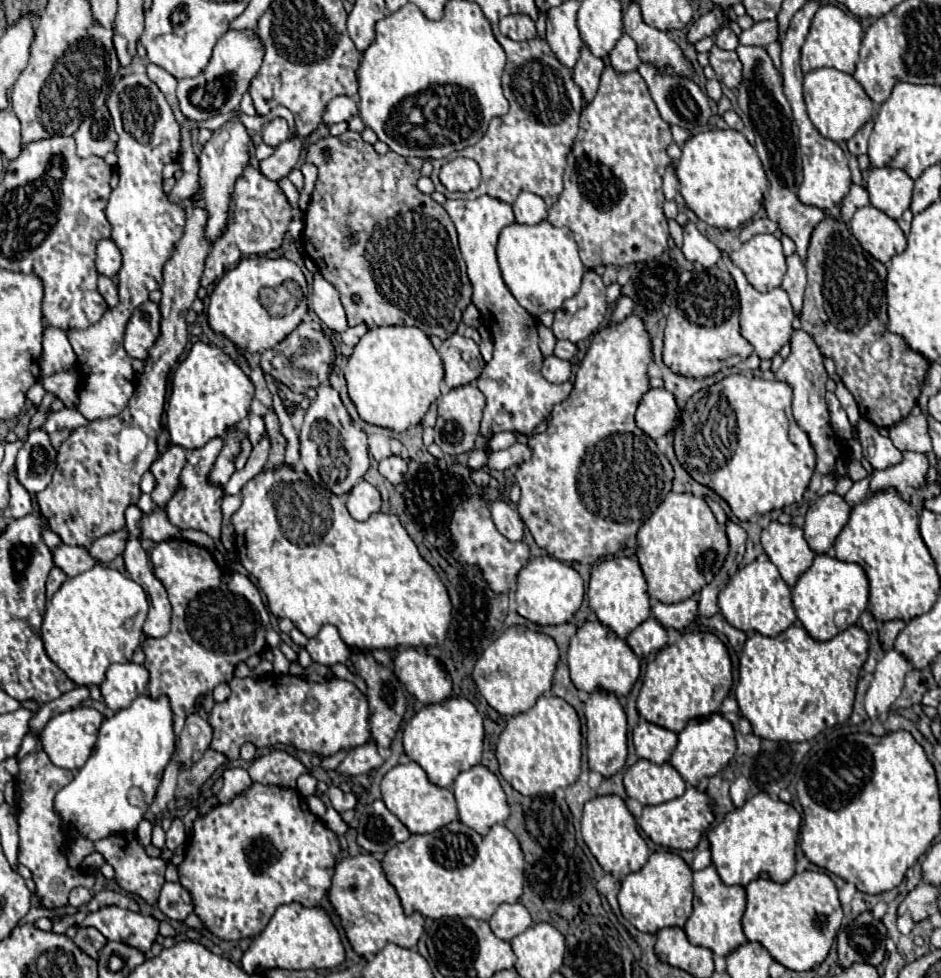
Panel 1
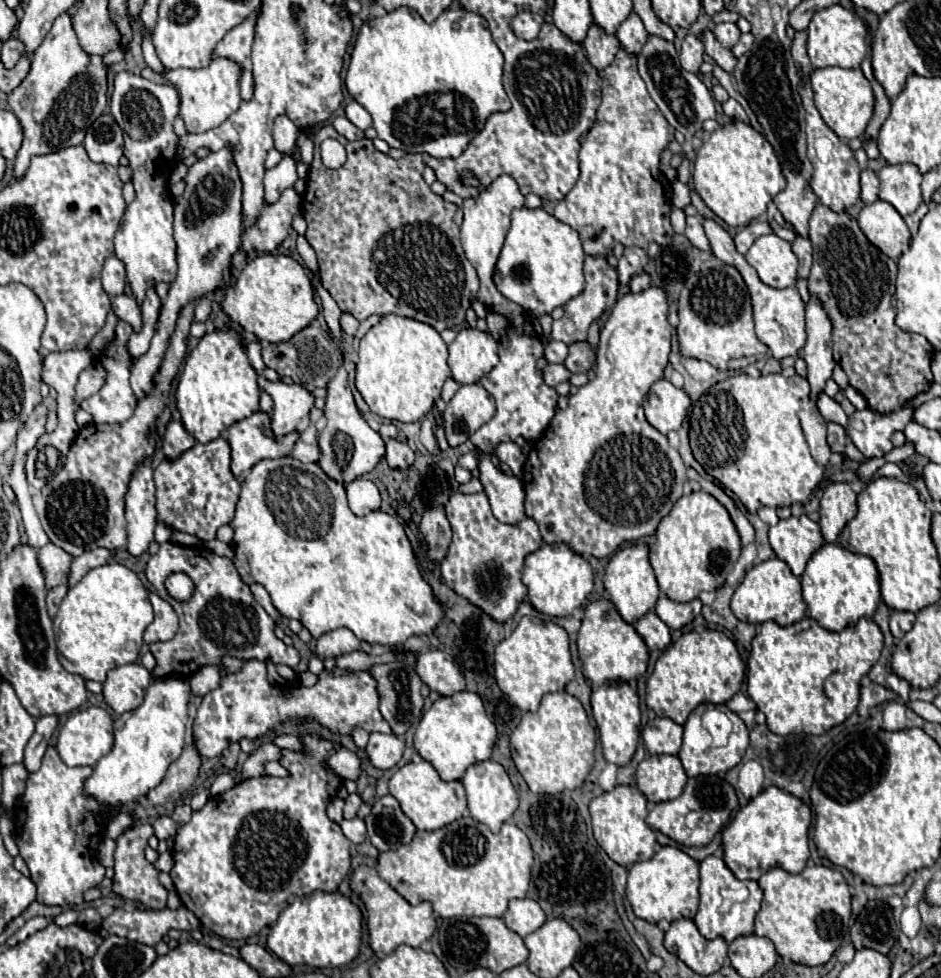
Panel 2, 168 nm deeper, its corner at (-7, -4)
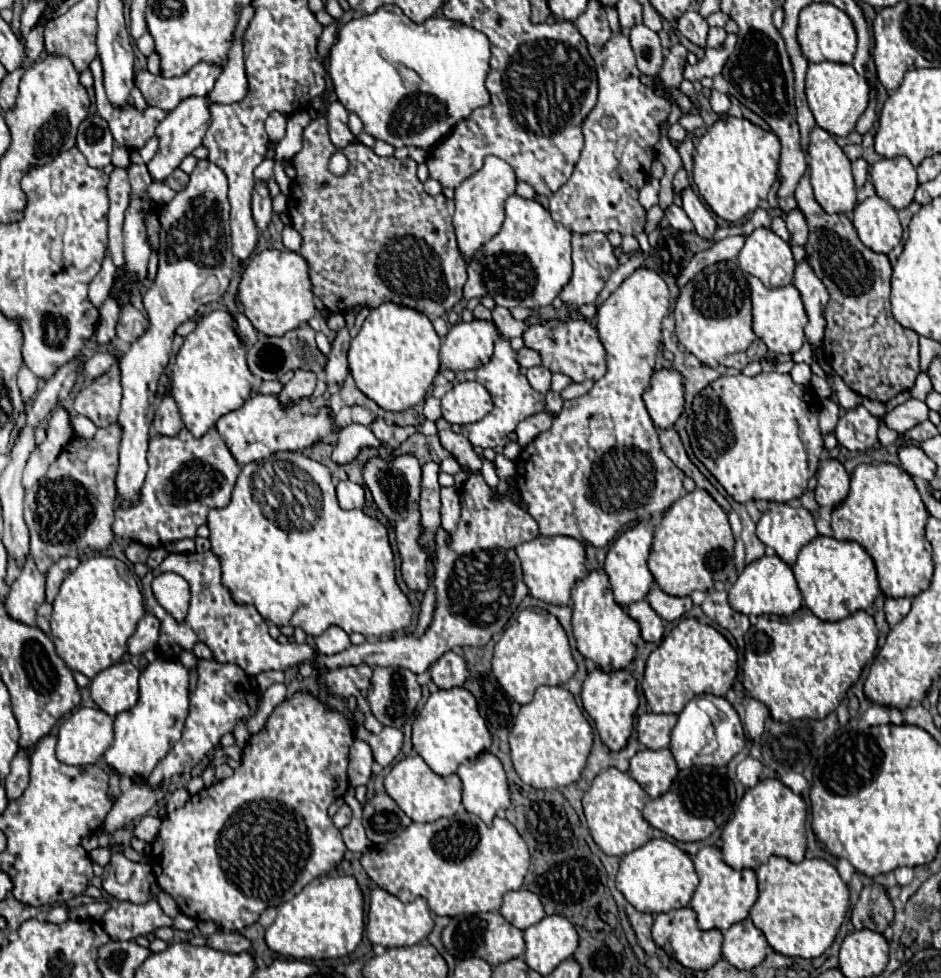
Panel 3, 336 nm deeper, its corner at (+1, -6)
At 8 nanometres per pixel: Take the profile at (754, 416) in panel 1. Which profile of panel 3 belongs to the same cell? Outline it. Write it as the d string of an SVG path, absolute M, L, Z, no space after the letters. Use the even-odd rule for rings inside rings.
M760 372L754 378L744 374L720 376L694 398L692 410L694 420L688 426L688 436L694 456L736 502L790 502L804 494L824 450L824 440L818 430L818 400L810 388L794 384L790 374L778 372Z

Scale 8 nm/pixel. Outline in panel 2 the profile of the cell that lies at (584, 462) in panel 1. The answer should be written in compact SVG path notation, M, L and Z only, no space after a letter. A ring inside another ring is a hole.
M648 286L638 294L628 292L610 310L600 330L596 378L568 398L568 408L552 418L550 426L530 448L524 464L526 516L538 522L546 544L566 542L578 554L608 558L622 544L654 534L660 520L670 514L674 502L682 496L686 464L668 444L668 438L648 424L642 408L650 386L664 376L670 338L668 296L660 286Z

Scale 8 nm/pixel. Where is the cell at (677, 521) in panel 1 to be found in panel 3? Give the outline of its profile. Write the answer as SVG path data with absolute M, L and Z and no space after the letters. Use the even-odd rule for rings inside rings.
M696 488L694 492L676 500L654 528L648 570L652 572L656 584L670 596L690 596L694 590L706 592L714 588L716 578L724 578L726 568L732 568L732 564L734 564L734 536L728 524L728 516L706 490Z

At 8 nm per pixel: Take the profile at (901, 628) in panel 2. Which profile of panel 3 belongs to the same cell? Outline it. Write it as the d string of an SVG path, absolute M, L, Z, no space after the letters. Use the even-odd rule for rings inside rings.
M886 598L884 612L886 612L886 620L890 628L894 628L894 624L898 624L898 620L902 620L910 612L910 600L908 598Z

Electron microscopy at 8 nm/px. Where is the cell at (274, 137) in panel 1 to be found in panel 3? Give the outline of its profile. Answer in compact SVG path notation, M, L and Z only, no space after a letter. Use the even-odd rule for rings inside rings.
M272 112L266 120L266 132L270 136L270 142L276 146L286 134L286 116L280 112Z

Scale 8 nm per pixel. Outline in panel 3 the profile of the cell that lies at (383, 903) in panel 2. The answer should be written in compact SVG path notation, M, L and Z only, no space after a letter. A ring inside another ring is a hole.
M372 888L370 892L370 910L368 910L368 924L366 924L366 936L372 944L380 944L384 948L396 948L396 946L414 946L420 940L424 940L434 928L434 922L430 918L430 910L424 898L416 898L414 902L400 902L396 896L388 894L382 888Z

